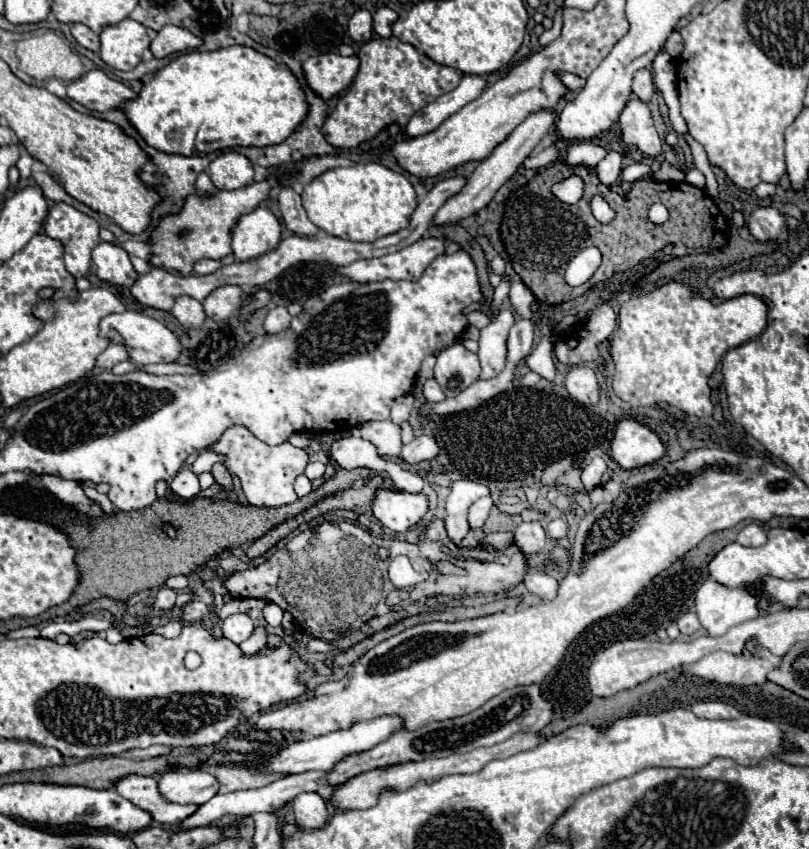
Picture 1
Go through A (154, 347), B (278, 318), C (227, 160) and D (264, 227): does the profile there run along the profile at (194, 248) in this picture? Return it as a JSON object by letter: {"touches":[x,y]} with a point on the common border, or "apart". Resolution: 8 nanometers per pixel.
{"A":"apart","B":"apart","C":{"touches":[237,188]},"D":{"touches":[236,223]}}

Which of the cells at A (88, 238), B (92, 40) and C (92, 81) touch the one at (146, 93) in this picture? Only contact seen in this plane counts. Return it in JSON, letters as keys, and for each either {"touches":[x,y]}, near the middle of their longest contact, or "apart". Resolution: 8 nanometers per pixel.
{"A":"apart","B":"apart","C":{"touches":[129,99]}}

